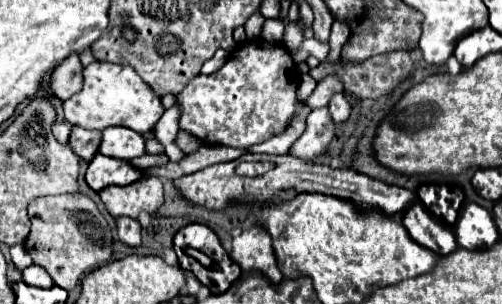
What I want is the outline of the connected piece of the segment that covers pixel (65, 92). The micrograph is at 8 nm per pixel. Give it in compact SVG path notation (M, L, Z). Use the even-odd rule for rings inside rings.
M79 55L69 57L65 65L61 65L53 75L49 83L49 95L57 97L59 101L67 101L71 95L75 95L83 85L83 67L79 61Z

